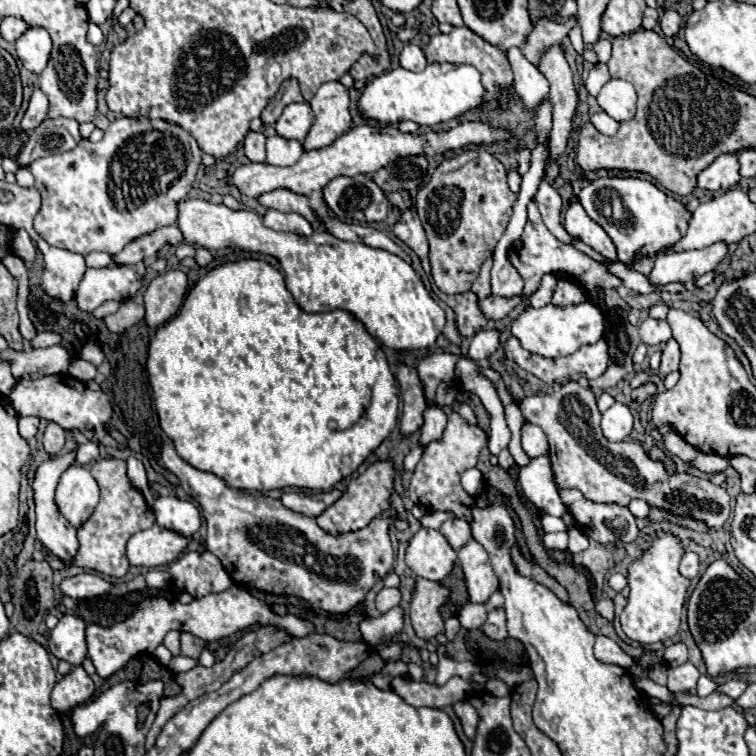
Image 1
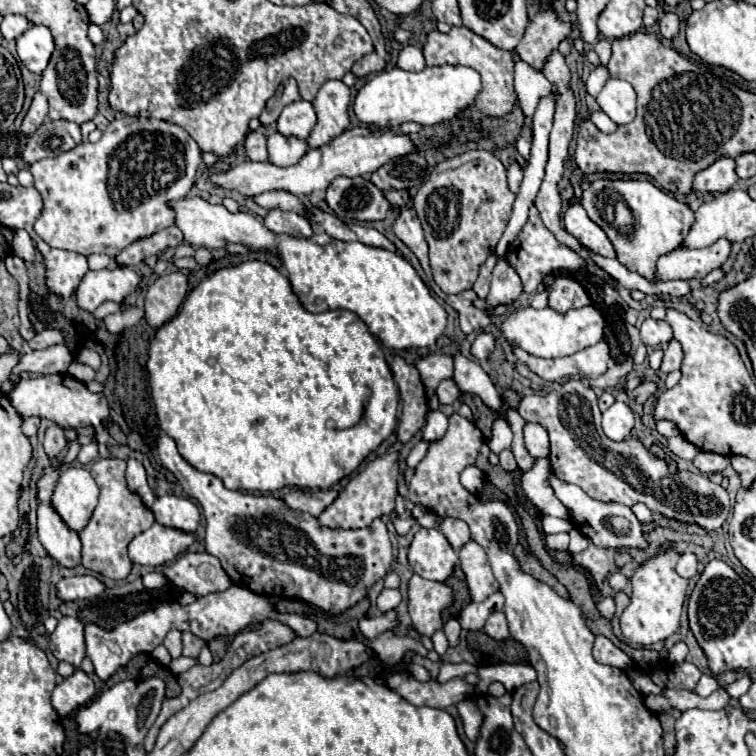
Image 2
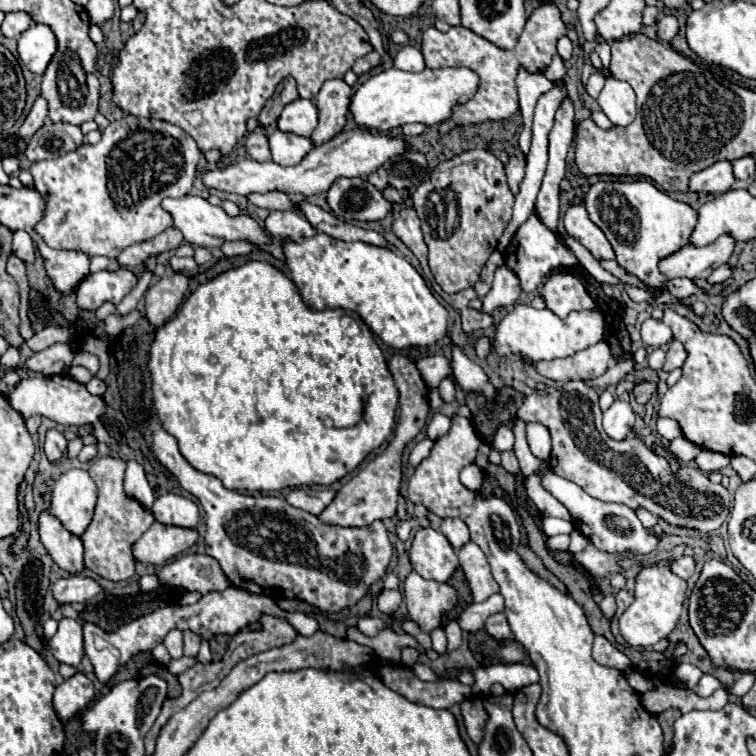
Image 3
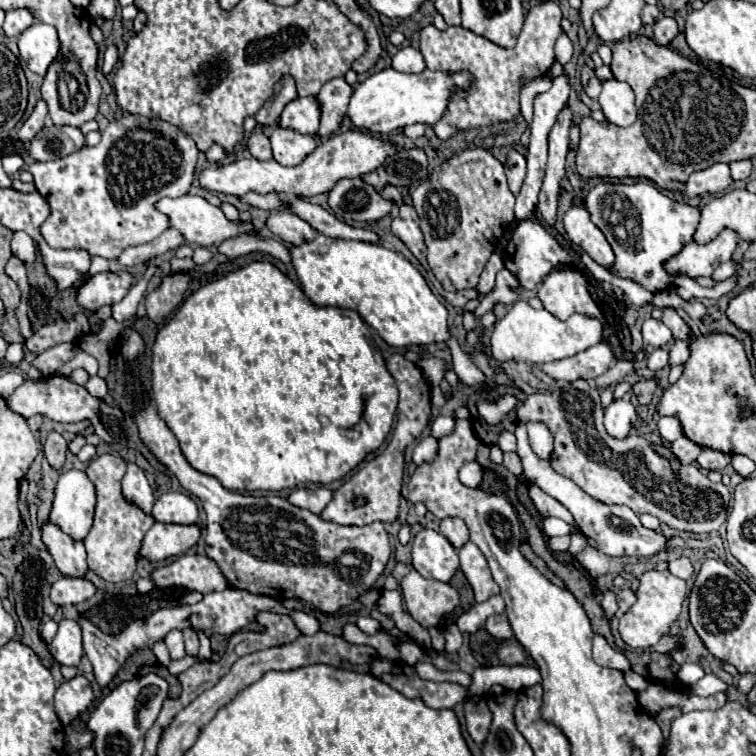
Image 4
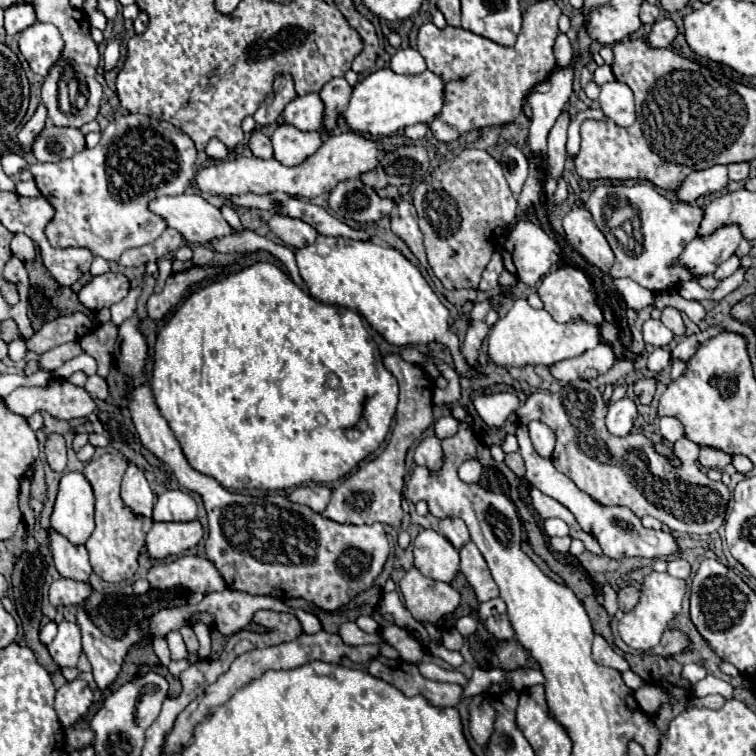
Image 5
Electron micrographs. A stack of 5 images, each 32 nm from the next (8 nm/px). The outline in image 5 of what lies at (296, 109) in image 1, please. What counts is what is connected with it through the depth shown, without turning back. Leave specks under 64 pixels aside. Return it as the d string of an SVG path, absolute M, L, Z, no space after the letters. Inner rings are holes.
M306 94L306 96L298 96L284 108L282 120L284 124L292 124L302 132L312 132L312 130L320 130L322 112L324 112L324 104L320 96Z

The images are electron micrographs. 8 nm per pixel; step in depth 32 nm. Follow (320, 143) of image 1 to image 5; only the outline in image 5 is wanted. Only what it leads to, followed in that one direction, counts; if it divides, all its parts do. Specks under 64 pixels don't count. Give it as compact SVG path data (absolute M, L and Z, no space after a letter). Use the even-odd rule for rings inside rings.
M332 78L324 88L320 90L320 98L324 102L324 122L322 122L322 134L328 134L336 128L338 118L342 116L344 108L348 106L352 94L352 86L344 78Z

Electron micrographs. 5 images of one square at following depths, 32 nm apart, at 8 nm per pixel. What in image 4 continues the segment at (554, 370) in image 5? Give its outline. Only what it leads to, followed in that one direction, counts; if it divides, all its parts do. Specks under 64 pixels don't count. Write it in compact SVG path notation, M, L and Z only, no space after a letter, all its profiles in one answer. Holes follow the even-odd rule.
M600 342L584 352L578 352L576 356L564 358L564 360L554 360L552 364L540 364L542 372L546 372L550 378L554 380L564 380L564 382L572 382L572 380L592 380L598 378L600 374L604 374L610 366L610 362L614 360L614 354L610 350L610 346L606 342Z

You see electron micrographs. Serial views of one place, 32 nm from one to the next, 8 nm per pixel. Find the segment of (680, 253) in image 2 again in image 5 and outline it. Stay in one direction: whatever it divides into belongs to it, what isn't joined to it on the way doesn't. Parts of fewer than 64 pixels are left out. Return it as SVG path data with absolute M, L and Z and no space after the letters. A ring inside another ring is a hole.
M722 226L712 236L694 238L690 244L686 244L676 264L692 272L692 276L708 276L720 262L728 260L734 254L740 240L742 234L738 226Z

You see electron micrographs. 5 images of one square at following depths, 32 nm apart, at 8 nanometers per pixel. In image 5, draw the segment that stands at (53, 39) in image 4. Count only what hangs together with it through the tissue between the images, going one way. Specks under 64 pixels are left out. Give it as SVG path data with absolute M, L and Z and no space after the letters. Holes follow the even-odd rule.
M34 22L30 28L26 28L20 34L18 40L20 52L26 58L32 72L46 76L52 64L60 58L64 42L60 38L60 32L52 24Z

